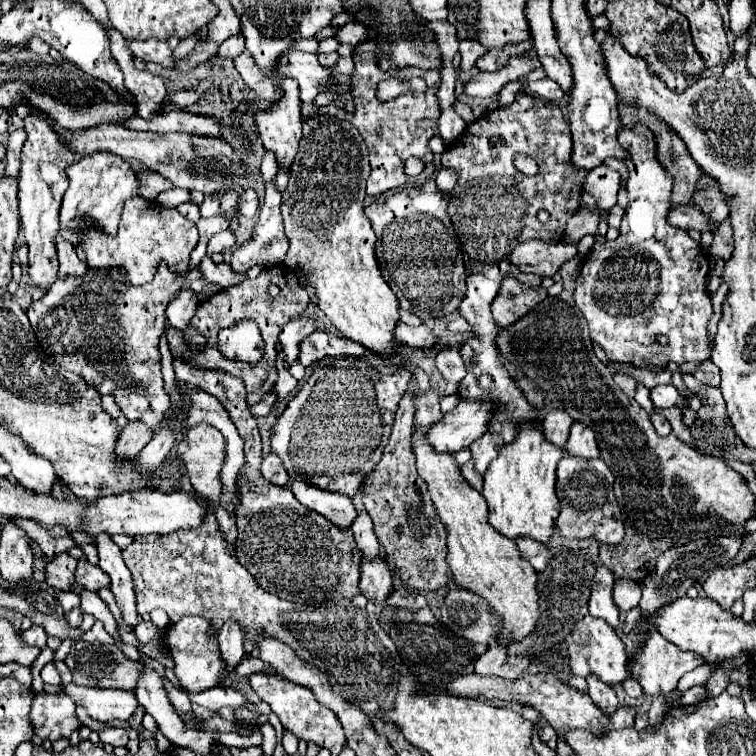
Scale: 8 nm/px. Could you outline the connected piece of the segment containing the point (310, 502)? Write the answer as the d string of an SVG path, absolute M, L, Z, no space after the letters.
M292 479L290 489L304 507L324 515L326 519L330 519L334 525L338 525L342 529L350 527L350 523L356 517L352 499L346 495L316 489L316 485L308 485L306 481L300 481L300 479Z

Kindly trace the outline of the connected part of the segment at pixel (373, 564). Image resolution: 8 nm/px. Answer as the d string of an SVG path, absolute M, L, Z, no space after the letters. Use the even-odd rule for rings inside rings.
M382 555L364 559L360 589L374 603L384 603L384 599L388 597L388 593L392 589L392 575L390 575L388 563L382 559Z

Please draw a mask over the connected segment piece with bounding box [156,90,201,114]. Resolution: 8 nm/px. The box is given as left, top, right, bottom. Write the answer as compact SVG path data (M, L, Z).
M193 90L178 91L173 95L164 99L164 101L162 102L162 105L160 106L160 109L156 111L157 112L156 114L158 114L158 112L160 111L165 112L165 105L167 103L174 103L175 105L182 106L182 107L190 106L197 101L200 95L201 94L199 92L193 91Z

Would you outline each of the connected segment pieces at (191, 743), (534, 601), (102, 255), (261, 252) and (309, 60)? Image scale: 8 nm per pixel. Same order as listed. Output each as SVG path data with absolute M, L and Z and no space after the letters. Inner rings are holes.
M144 669L140 681L138 681L138 689L136 689L136 697L140 701L140 705L144 705L146 713L150 713L158 725L158 729L174 743L180 747L190 747L194 751L200 753L208 753L210 751L210 741L214 739L214 733L204 733L204 731L190 731L184 721L178 717L178 713L174 711L168 693L164 689L164 683L160 679L160 675L152 669Z
M430 387L428 391L416 391L416 427L418 427L418 433L414 433L414 437L412 437L412 449L416 453L418 475L428 485L428 493L434 501L434 507L438 511L442 523L448 529L448 557L446 557L446 561L452 569L452 575L454 575L456 583L470 589L470 591L474 591L474 593L478 593L478 595L482 595L484 599L488 599L494 613L502 617L504 627L502 627L502 633L500 633L498 641L502 641L502 643L518 641L518 639L522 639L522 637L526 637L528 633L534 631L536 621L540 617L538 593L536 593L536 571L528 561L524 561L520 557L520 551L518 551L518 547L512 539L504 537L502 533L496 533L492 529L492 525L488 525L488 507L484 505L484 497L460 475L460 469L458 469L456 461L448 453L436 455L432 451L432 447L428 445L428 441L424 437L424 429L428 429L440 417L442 417L442 413L440 413L438 391L434 387Z
M136 197L124 205L120 227L116 237L100 233L100 229L84 229L84 241L76 245L86 255L88 267L124 267L132 285L152 281L158 263L164 259L172 271L186 271L190 253L198 245L198 229L192 221L180 215L176 209L164 209L154 201Z
M274 181L266 183L266 193L264 193L264 201L260 207L260 215L258 215L258 223L254 227L254 233L250 235L250 239L246 243L242 243L234 253L232 253L232 269L238 273L246 273L248 267L252 265L262 265L262 267L272 267L272 265L280 265L286 257L288 251L288 239L284 235L284 227L282 227L282 215L280 215L280 201L282 193L276 189Z
M296 49L286 51L280 57L280 75L294 77L300 85L300 99L304 103L312 103L316 95L320 95L326 87L338 85L332 83L334 69L320 65L316 53L302 53Z

